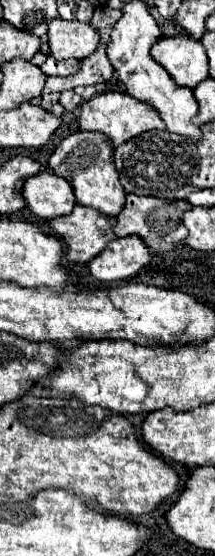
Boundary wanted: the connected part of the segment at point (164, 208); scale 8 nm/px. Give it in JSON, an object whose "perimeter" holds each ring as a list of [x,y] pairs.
{"perimeter":[[[127,194],[127,202],[121,210],[121,214],[115,220],[115,236],[139,236],[147,244],[147,248],[155,254],[163,254],[171,250],[175,244],[183,242],[187,238],[187,228],[183,226],[183,214],[191,210],[191,204],[187,200],[159,200],[159,198],[143,198],[137,194]]]}

